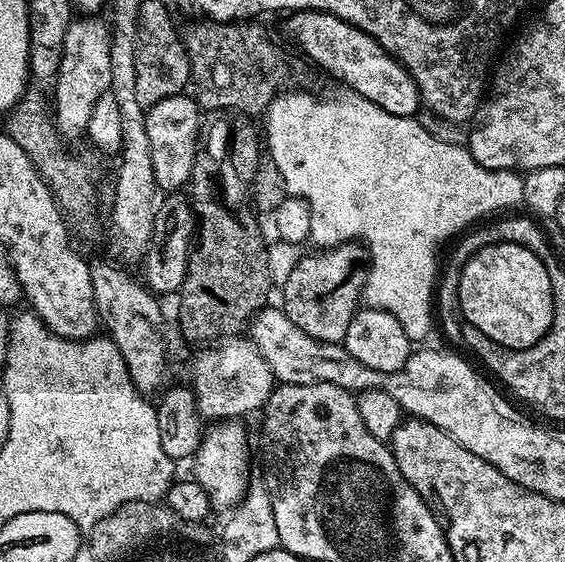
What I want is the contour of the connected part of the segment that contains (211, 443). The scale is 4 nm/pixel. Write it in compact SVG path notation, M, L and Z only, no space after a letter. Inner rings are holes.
M223 419L212 425L215 426L206 430L193 456L193 480L209 495L212 510L231 511L247 494L247 485L253 474L251 449L247 446L247 433L239 426L242 424L238 420Z

